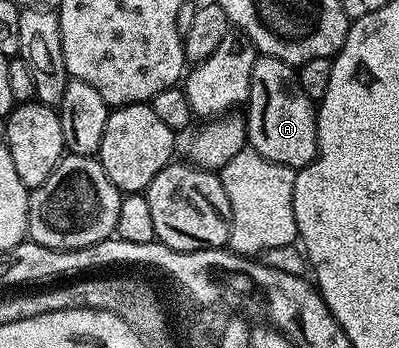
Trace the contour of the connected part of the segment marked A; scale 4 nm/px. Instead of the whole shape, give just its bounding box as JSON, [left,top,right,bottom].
[247,54,317,169]

